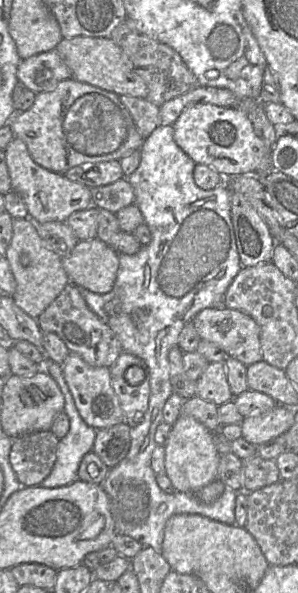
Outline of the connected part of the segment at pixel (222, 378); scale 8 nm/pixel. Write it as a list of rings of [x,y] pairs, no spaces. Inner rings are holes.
[[[212,362],[197,380],[197,395],[220,406],[234,400],[228,380],[225,363]]]

